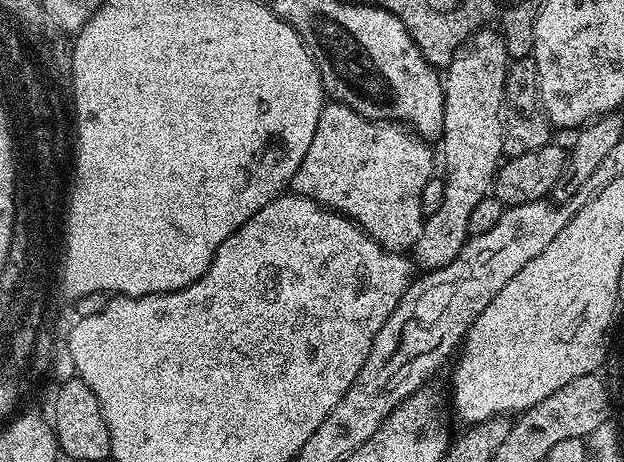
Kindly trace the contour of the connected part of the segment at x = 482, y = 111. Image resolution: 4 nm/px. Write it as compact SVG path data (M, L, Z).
M488 30L475 31L455 53L453 61L444 71L444 125L440 136L440 159L441 162L442 159L446 162L444 197L440 200L440 209L423 218L420 237L412 248L413 262L417 266L419 263L423 267L421 270L426 273L439 271L441 267L448 265L448 261L452 261L456 253L460 253L460 249L471 237L468 220L472 217L472 209L476 209L476 205L480 205L480 201L484 201L491 194L494 177L504 159L501 114L508 56L506 40L497 30Z

